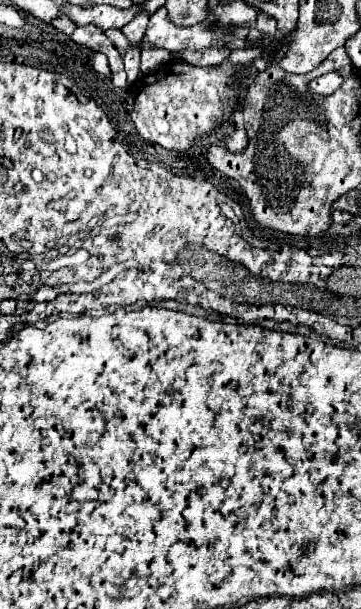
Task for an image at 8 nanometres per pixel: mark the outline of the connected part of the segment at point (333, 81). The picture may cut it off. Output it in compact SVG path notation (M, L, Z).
M331 71L323 77L313 79L309 83L309 91L313 91L313 93L333 93L343 81L345 81L345 77L341 75L341 71Z

